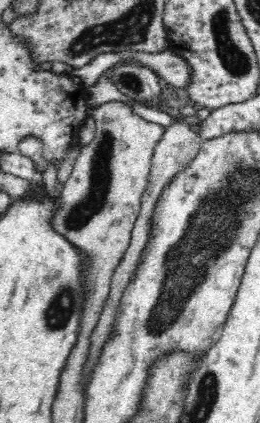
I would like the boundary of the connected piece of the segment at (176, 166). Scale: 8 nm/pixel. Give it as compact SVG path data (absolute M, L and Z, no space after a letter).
M174 121L172 125L166 127L163 137L157 142L153 156L151 157L152 166L151 169L149 169L149 179L144 194L142 195L142 204L139 215L137 216L134 228L132 229L129 247L127 248L127 251L125 251L123 259L121 259L119 265L117 265L115 271L112 273L112 290L110 291L108 300L105 302L103 311L101 312L99 323L90 337L90 352L88 361L84 367L84 373L86 373L85 378L87 378L87 381L93 371L93 367L97 365L97 359L99 359L99 355L101 355L101 347L103 347L103 343L109 339L109 335L111 335L111 331L113 331L113 321L115 321L117 309L120 307L121 296L124 295L127 283L129 283L129 279L131 279L131 275L133 275L133 271L135 271L135 268L137 267L137 261L139 261L139 257L141 257L141 251L145 248L145 243L149 241L149 233L151 233L151 230L149 229L151 229L153 209L155 209L157 201L159 201L161 191L163 191L165 185L169 183L169 179L173 179L173 175L177 175L179 171L183 171L185 165L187 165L189 161L192 161L193 156L197 155L201 148L201 141L202 139L199 137L199 134L191 130L187 124L181 121Z

